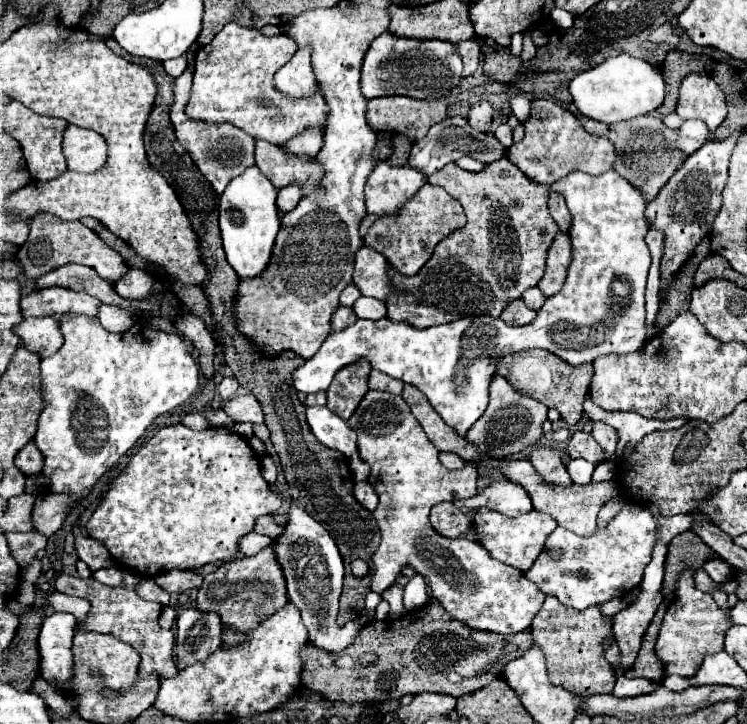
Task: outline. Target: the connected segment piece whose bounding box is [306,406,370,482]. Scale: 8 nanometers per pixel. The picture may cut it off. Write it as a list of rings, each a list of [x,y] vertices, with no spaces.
[[[308,406],[306,418],[318,442],[346,454],[354,482],[364,482],[370,474],[370,466],[366,466],[366,462],[358,454],[356,432],[350,428],[348,420],[342,420],[326,406]]]

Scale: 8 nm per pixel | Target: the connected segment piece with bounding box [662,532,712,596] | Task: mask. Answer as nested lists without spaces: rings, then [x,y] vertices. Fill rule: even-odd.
[[[684,532],[672,538],[670,546],[668,546],[668,554],[666,554],[666,572],[664,572],[664,586],[662,586],[662,594],[668,596],[674,592],[676,588],[676,578],[682,570],[686,568],[702,568],[702,564],[712,556],[710,548],[702,542],[702,538],[698,538],[698,534],[694,532]]]

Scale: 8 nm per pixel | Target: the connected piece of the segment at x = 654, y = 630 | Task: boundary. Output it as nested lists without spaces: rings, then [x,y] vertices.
[[[662,602],[658,606],[658,612],[656,612],[652,624],[648,626],[648,630],[644,634],[642,648],[638,652],[638,658],[636,658],[634,666],[624,676],[628,676],[628,678],[648,678],[652,682],[662,682],[662,678],[664,678],[664,666],[662,666],[662,662],[658,660],[658,656],[654,652],[654,644],[656,644],[658,630],[660,630],[660,624],[662,624],[662,618],[664,618],[666,610],[668,610],[668,604]]]

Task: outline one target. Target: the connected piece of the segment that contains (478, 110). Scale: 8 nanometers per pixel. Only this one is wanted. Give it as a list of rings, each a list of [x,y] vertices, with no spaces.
[[[490,102],[474,104],[470,114],[468,114],[468,122],[470,122],[472,128],[488,134],[490,132],[490,124],[492,124],[492,106],[490,106]]]

